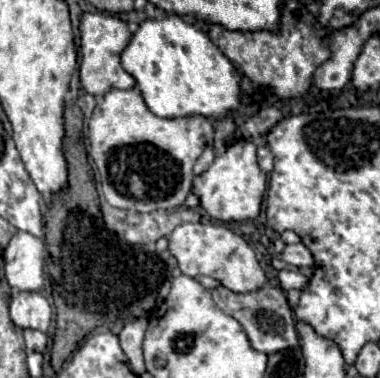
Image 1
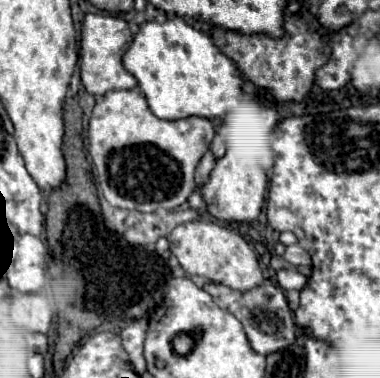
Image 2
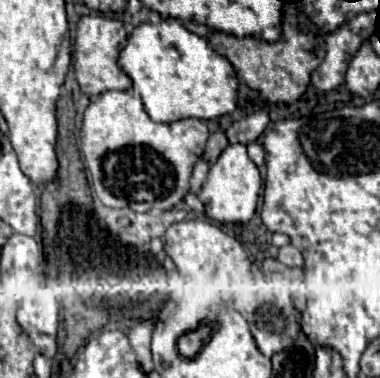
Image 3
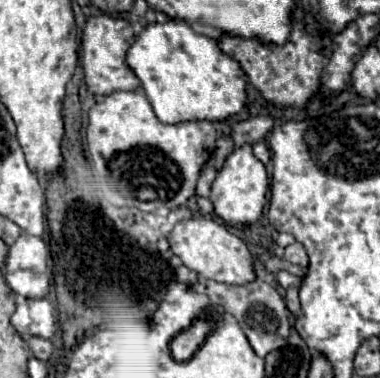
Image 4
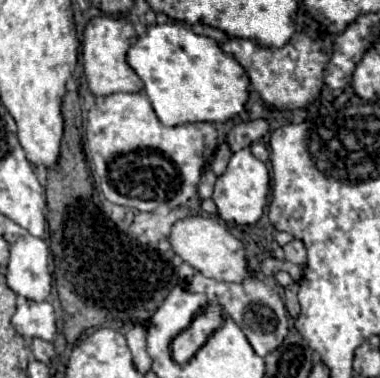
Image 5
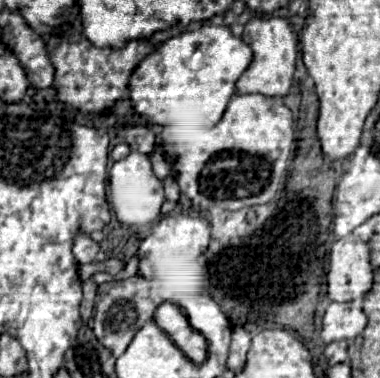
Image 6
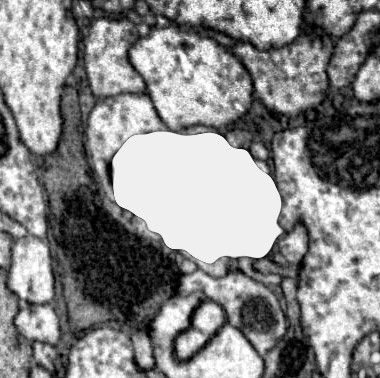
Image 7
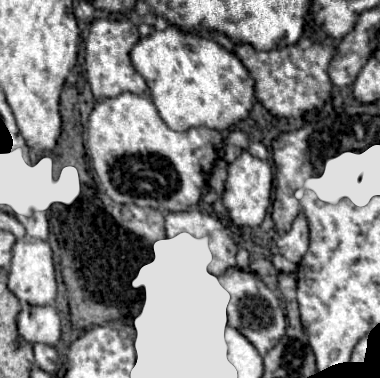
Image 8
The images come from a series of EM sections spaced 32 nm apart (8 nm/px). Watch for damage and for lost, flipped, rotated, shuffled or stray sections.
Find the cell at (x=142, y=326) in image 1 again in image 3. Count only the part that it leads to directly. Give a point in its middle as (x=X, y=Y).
(x=140, y=337)

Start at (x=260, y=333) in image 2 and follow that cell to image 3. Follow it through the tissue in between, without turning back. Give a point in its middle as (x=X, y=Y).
(x=269, y=311)

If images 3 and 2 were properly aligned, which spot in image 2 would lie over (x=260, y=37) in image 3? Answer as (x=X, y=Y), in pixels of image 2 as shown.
(x=266, y=37)

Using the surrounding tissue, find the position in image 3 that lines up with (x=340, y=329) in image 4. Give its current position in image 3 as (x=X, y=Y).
(x=346, y=329)

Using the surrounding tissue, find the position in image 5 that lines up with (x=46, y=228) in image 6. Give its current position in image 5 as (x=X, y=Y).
(x=333, y=228)

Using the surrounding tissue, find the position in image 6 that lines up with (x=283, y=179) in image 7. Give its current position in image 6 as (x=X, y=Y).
(x=96, y=179)

